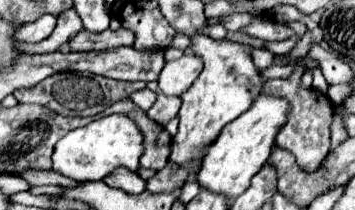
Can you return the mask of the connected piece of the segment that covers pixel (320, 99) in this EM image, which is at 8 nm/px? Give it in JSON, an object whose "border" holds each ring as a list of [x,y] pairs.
{"border":[[[303,69],[295,71],[291,77],[287,79],[269,79],[263,85],[263,93],[265,95],[273,95],[273,97],[283,97],[285,101],[289,101],[291,105],[291,113],[287,123],[279,129],[277,133],[277,147],[287,149],[295,155],[297,165],[307,171],[313,173],[319,169],[321,161],[327,157],[329,153],[329,127],[331,127],[331,113],[333,113],[333,105],[329,101],[327,95],[317,93],[313,89],[305,89],[301,85],[301,73]]]}

